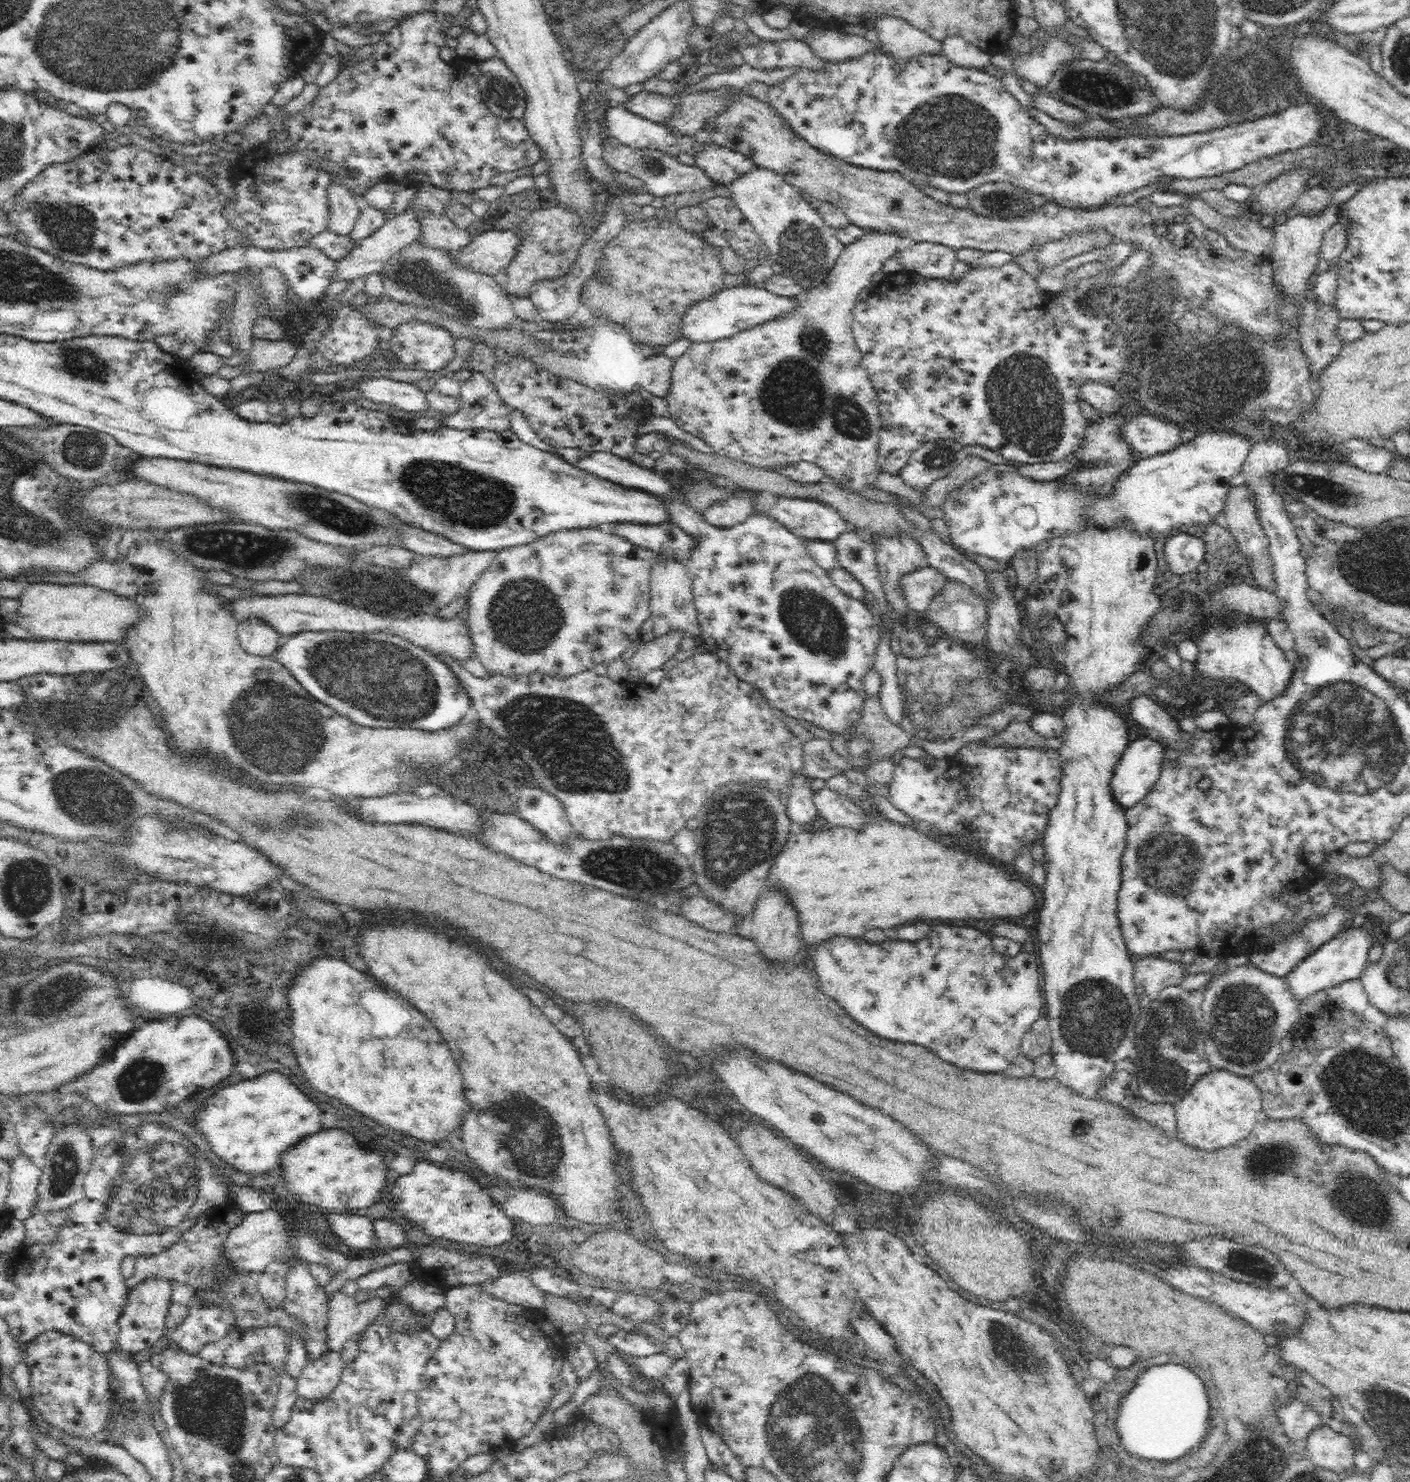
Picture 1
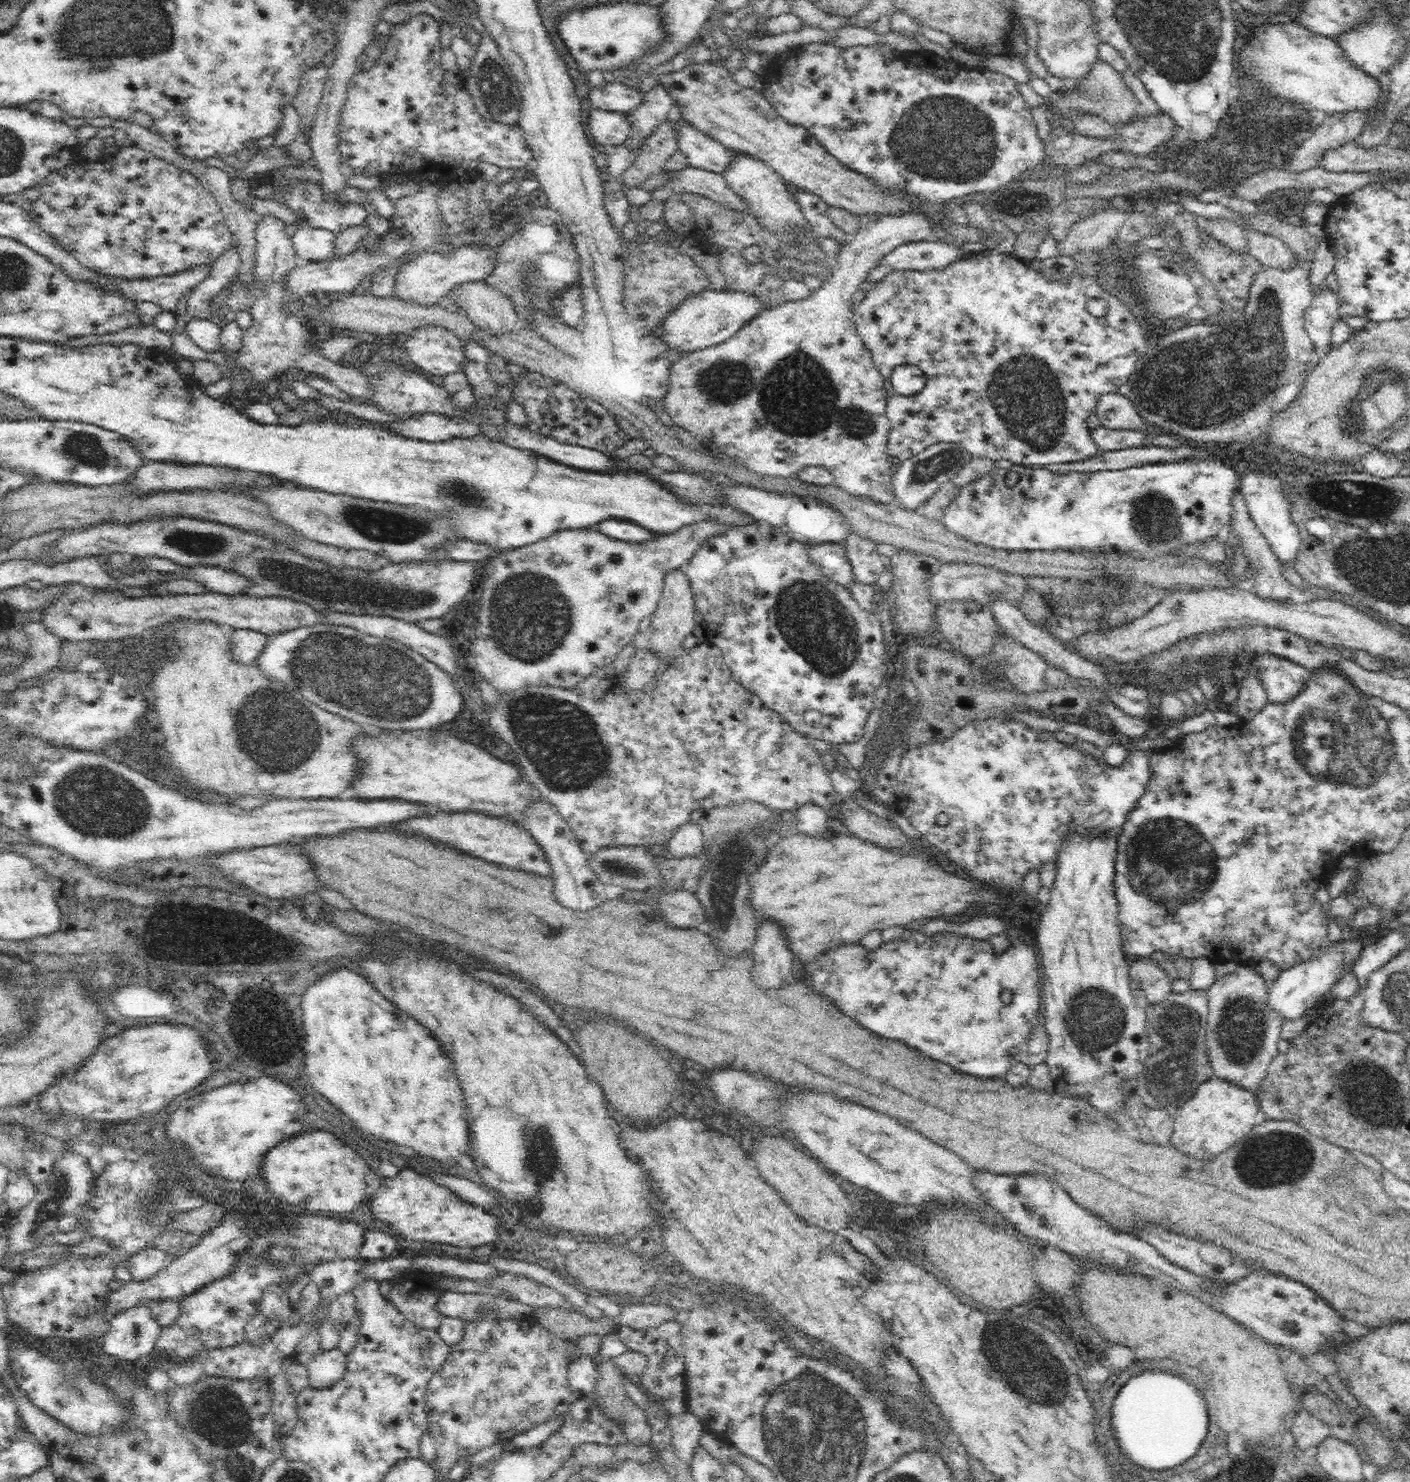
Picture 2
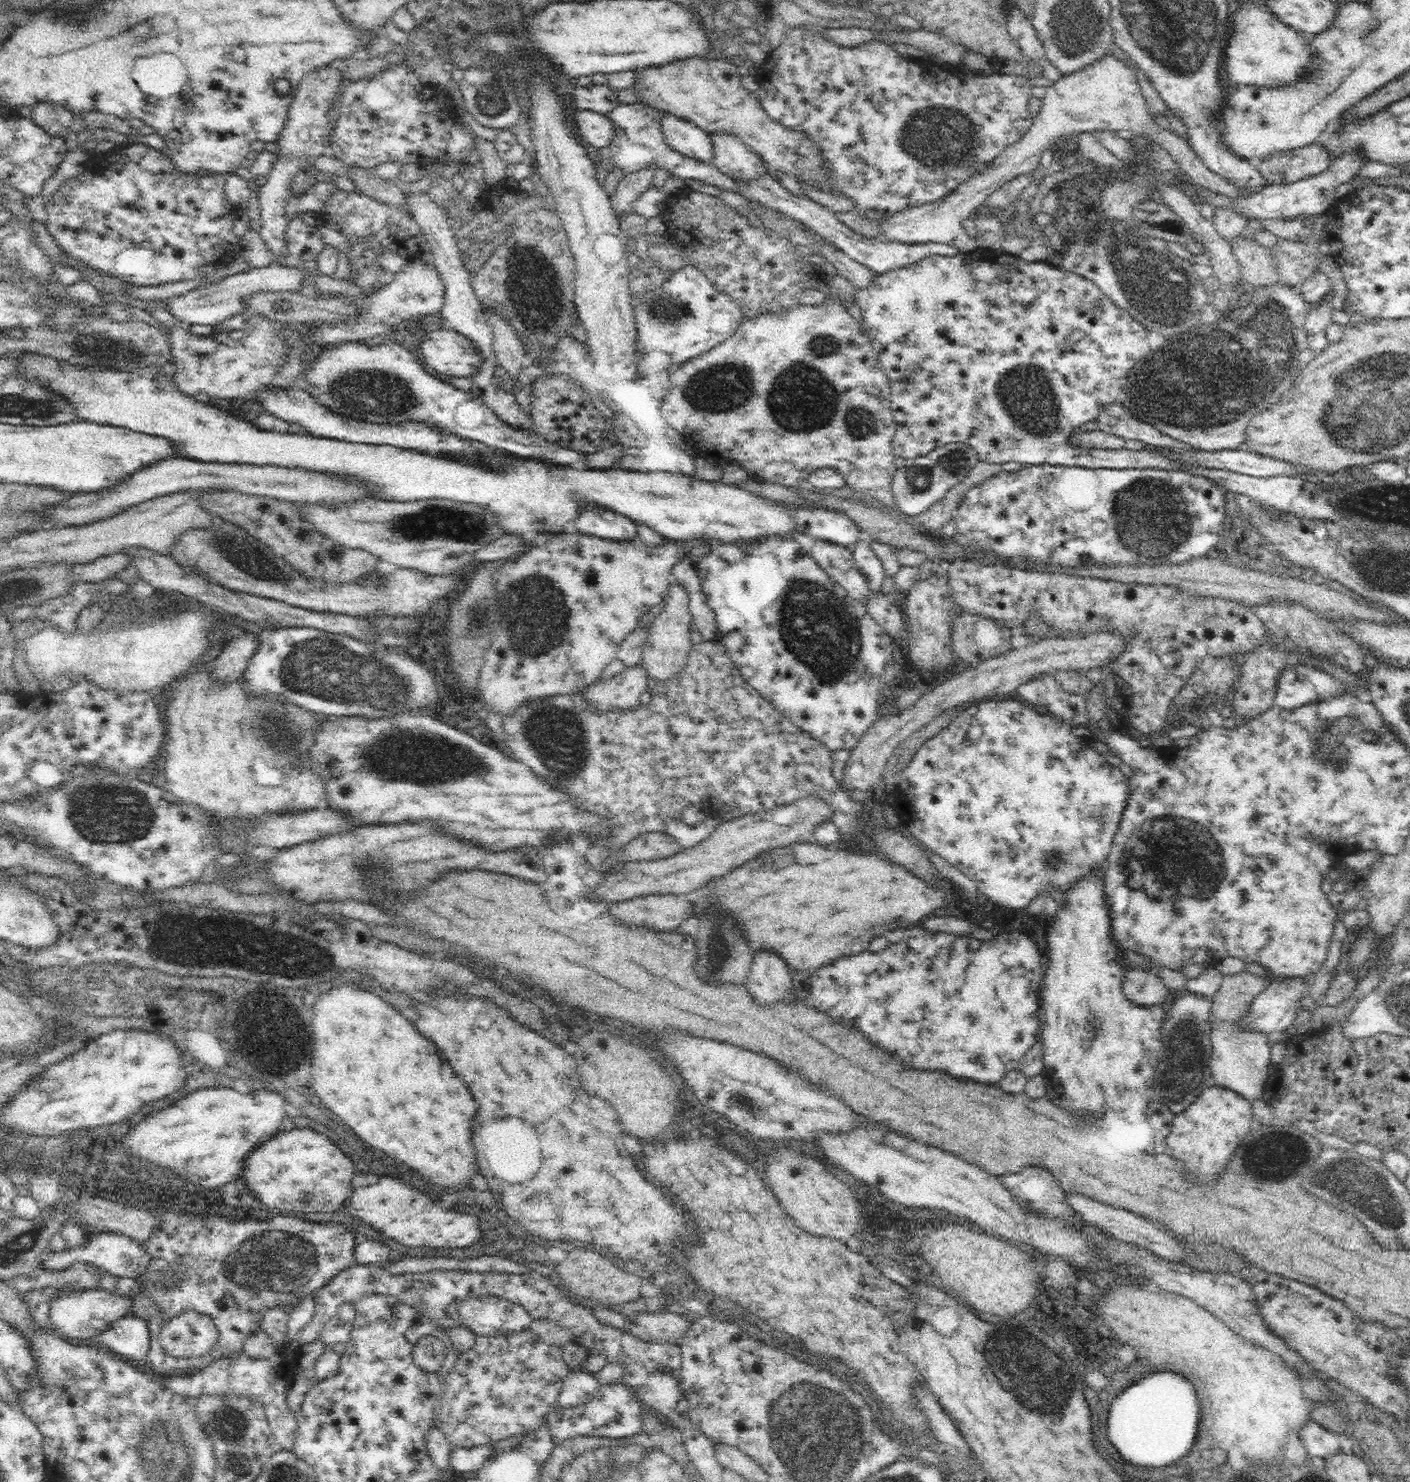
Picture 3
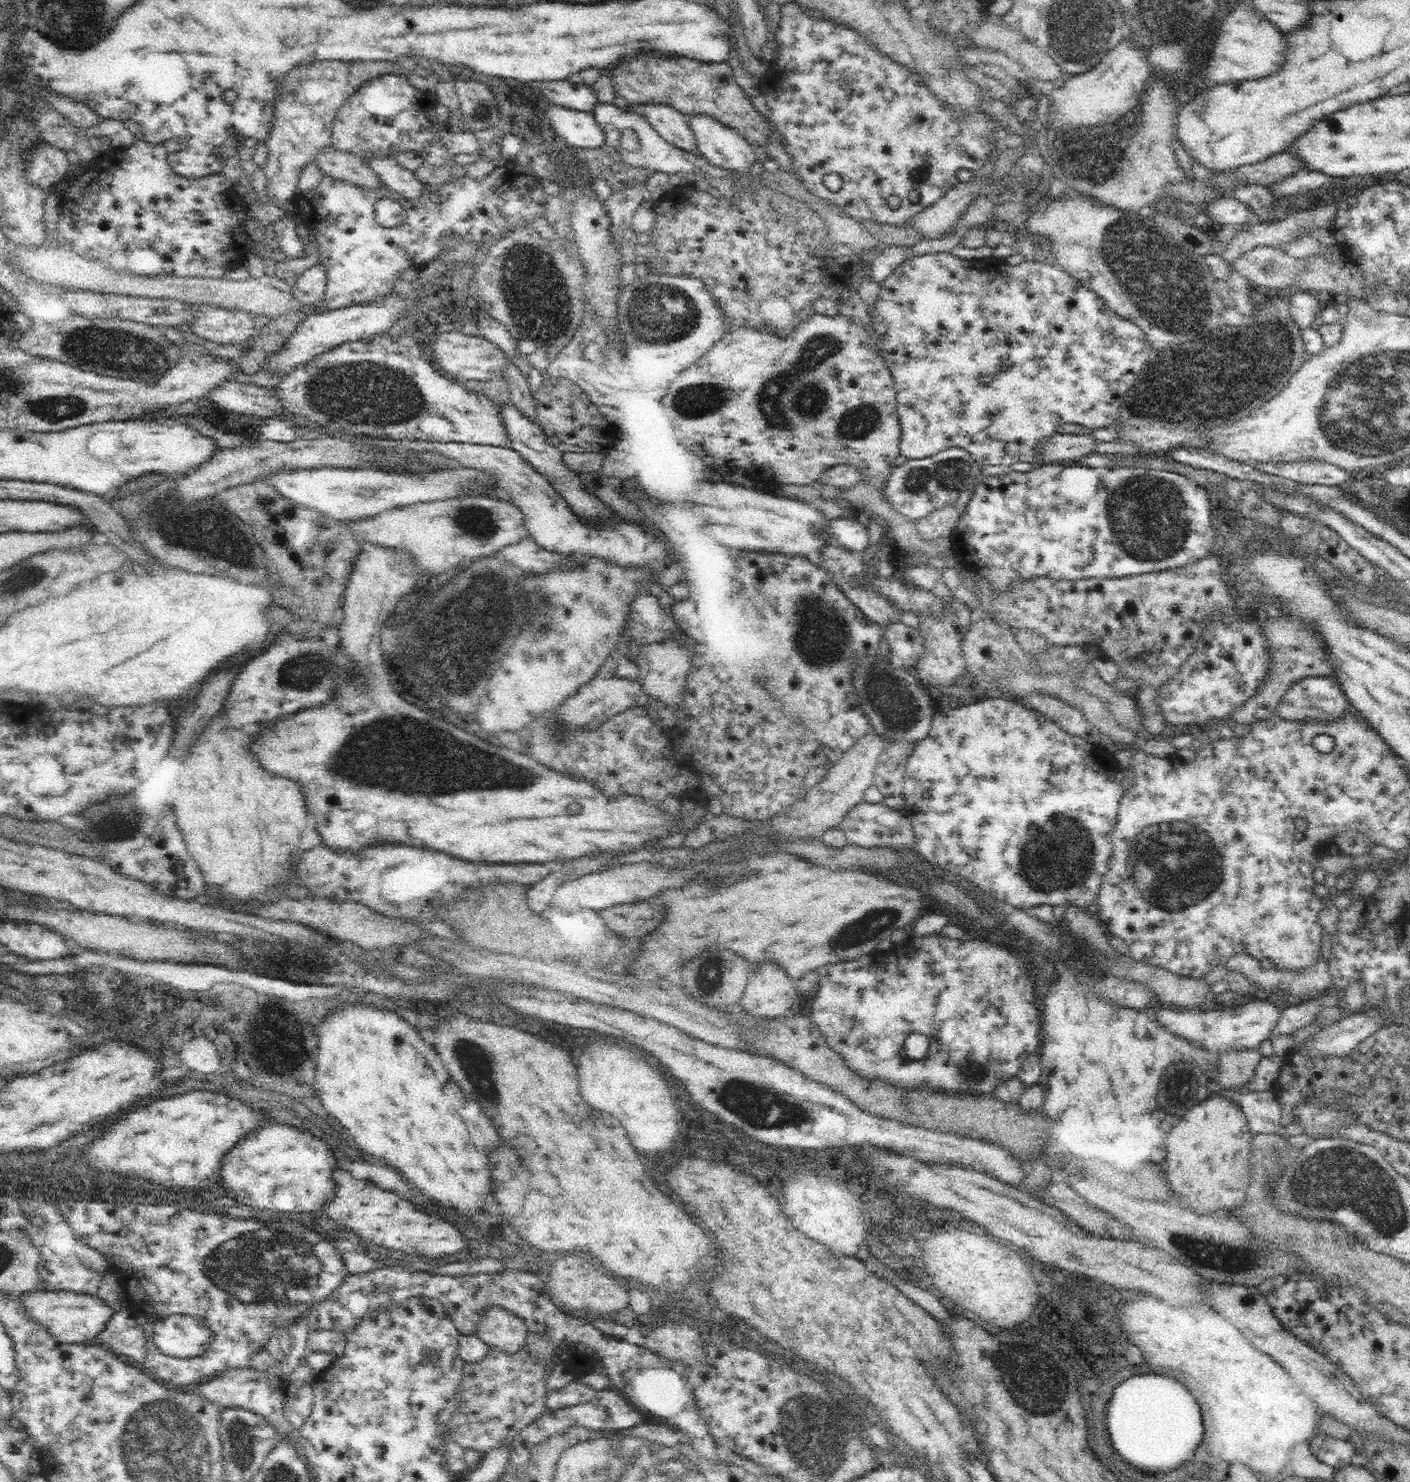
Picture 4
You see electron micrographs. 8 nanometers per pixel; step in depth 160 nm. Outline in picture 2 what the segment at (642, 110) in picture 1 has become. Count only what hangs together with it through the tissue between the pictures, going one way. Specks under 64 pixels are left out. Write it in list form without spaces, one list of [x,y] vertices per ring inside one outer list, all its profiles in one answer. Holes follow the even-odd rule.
[[[613,81],[602,86],[592,87],[588,92],[588,101],[592,109],[600,111],[626,113],[642,103],[644,94],[637,92],[620,81]]]

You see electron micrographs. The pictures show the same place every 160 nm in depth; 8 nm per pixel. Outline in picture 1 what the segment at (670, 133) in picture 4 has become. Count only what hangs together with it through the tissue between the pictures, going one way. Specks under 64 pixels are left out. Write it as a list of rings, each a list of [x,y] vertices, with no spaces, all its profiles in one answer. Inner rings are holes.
[[[693,140],[692,154],[696,167],[699,167],[710,179],[724,185],[730,184],[754,165],[753,161],[740,151],[713,143],[699,143]]]

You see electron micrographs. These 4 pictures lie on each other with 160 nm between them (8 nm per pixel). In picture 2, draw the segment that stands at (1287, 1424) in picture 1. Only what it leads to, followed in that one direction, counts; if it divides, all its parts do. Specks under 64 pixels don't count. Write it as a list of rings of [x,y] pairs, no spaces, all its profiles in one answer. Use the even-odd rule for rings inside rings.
[[[1304,1406],[1291,1419],[1288,1426],[1296,1440],[1296,1450],[1302,1452],[1308,1448],[1319,1448],[1330,1436],[1329,1424],[1314,1417]]]

